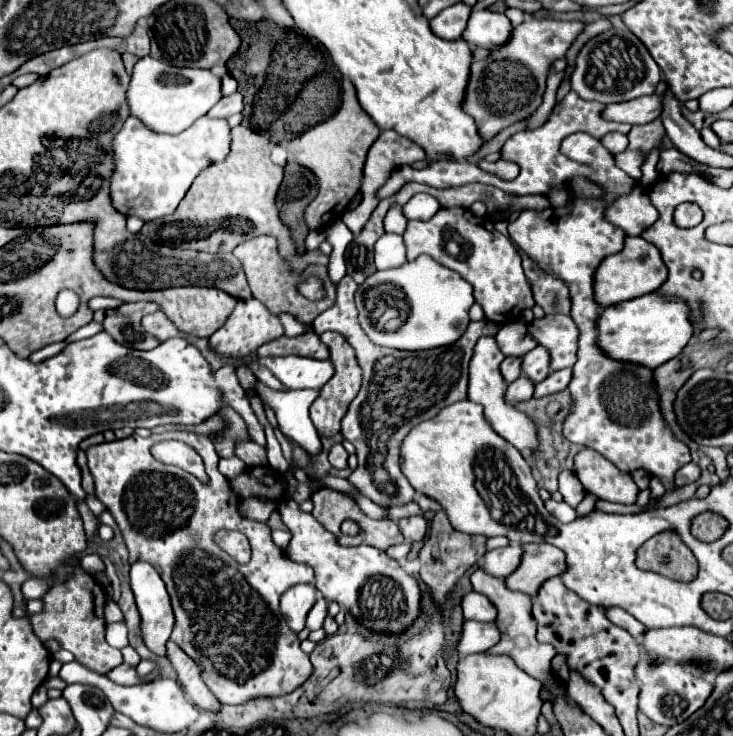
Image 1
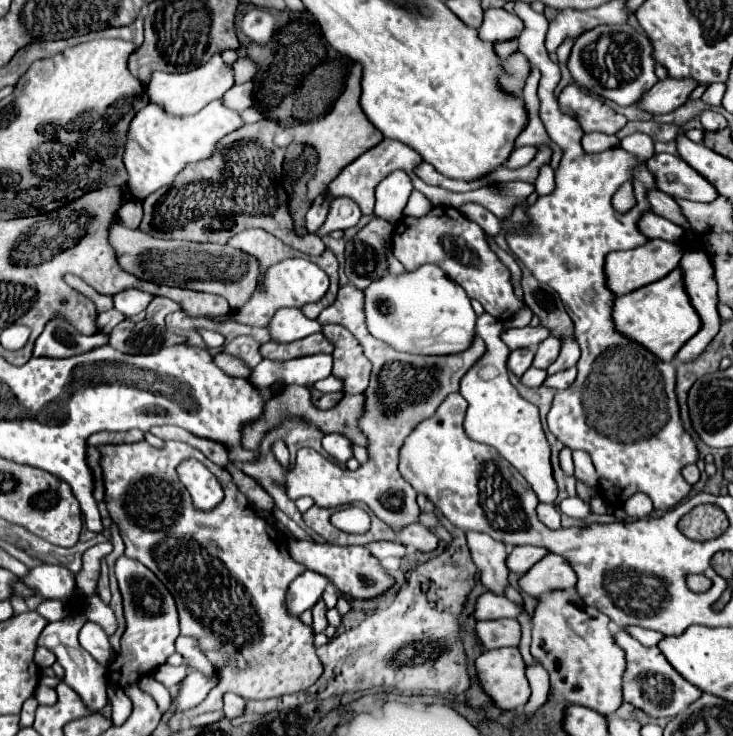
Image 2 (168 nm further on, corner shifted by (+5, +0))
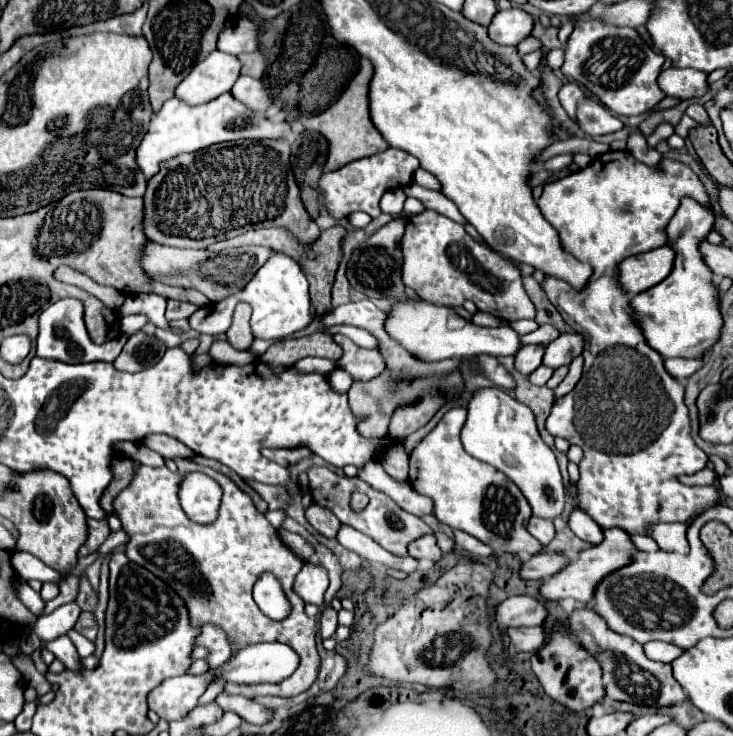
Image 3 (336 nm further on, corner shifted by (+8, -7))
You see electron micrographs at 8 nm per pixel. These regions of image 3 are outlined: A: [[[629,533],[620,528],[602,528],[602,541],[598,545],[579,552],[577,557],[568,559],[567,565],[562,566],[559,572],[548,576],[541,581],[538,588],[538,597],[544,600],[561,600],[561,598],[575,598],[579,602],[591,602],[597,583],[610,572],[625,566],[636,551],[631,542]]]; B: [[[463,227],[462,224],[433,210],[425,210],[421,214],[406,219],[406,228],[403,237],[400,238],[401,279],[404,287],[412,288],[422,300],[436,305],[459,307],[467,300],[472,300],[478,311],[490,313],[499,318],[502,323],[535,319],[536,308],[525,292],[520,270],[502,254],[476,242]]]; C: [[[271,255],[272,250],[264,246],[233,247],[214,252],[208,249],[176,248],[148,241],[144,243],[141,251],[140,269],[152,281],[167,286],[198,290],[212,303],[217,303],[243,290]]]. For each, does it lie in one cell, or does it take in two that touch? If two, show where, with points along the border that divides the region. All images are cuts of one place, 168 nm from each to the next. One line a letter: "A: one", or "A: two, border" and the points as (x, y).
A: one
B: one
C: one

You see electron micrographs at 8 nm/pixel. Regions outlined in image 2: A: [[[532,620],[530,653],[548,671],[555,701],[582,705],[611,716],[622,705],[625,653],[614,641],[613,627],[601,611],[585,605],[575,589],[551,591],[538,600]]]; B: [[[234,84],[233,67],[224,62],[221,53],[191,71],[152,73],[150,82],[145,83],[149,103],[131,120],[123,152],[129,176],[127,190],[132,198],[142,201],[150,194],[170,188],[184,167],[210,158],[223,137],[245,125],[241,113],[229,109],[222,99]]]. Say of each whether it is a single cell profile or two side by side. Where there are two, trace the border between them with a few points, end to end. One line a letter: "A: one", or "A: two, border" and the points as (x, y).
A: one
B: two, border (221, 98), (215, 98), (189, 115), (175, 115), (157, 103), (149, 102)

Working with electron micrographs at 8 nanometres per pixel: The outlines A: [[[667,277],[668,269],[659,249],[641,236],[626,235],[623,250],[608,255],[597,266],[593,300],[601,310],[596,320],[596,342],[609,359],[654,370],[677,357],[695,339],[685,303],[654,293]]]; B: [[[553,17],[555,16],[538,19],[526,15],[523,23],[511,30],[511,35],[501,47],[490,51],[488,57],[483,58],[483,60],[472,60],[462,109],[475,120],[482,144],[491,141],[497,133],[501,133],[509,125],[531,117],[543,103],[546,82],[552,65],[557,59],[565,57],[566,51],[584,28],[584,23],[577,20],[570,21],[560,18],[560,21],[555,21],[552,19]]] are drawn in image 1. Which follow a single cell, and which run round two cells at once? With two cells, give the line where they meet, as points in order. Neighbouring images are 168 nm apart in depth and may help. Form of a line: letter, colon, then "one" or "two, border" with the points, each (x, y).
A: two, border (653, 292), (619, 301), (615, 304), (604, 306), (601, 309)
B: one

